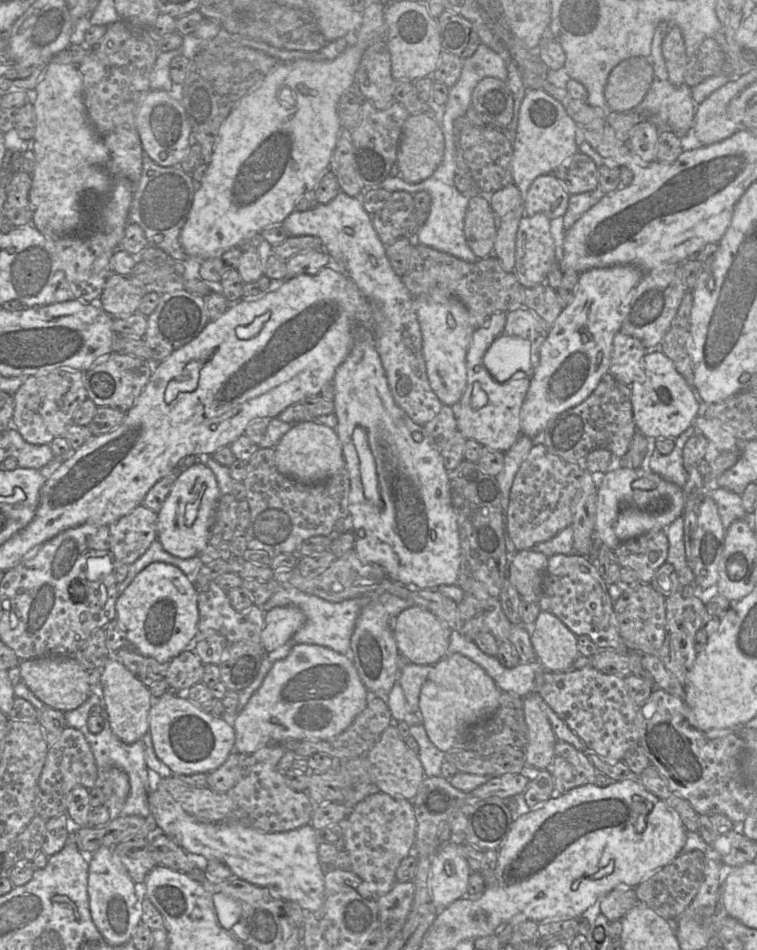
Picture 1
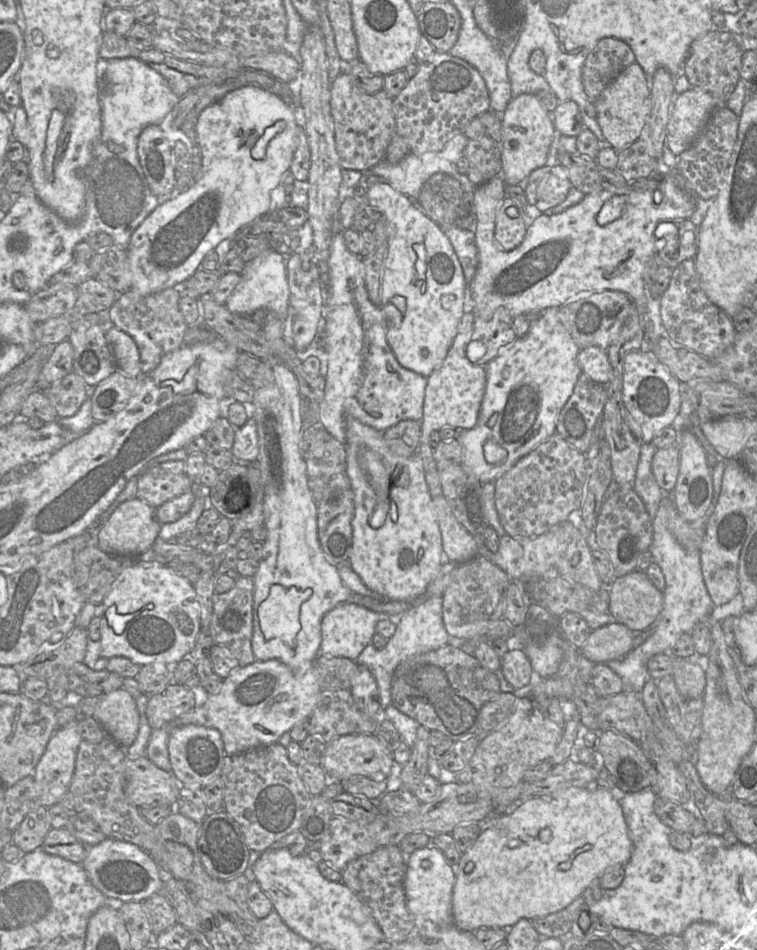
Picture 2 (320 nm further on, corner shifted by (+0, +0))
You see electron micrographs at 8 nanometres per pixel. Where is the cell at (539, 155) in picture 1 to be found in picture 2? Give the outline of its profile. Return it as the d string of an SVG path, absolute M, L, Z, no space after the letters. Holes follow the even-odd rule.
M521 94L514 97L501 114L501 120L503 124L502 177L506 184L519 185L532 171L551 162L550 146L554 139L554 123L549 111L535 94ZM512 140L518 142L516 148L511 147Z

